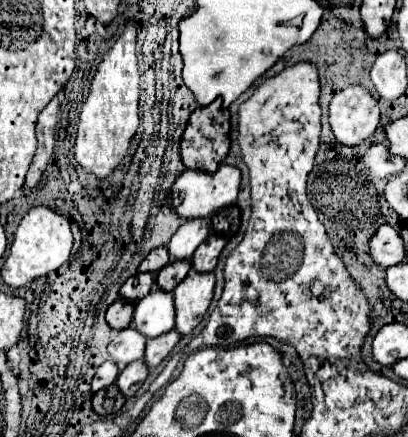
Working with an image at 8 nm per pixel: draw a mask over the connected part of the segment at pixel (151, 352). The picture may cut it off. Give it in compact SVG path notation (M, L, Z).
M175 330L167 332L167 334L161 334L159 338L153 338L153 340L147 340L147 348L145 348L145 358L143 362L149 366L149 368L157 368L165 358L167 354L173 350L173 346L179 342L179 334Z

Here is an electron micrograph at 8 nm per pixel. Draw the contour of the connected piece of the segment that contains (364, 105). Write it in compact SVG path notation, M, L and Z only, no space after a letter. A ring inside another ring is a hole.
M361 86L337 92L329 104L329 124L339 144L359 146L379 124L379 106Z

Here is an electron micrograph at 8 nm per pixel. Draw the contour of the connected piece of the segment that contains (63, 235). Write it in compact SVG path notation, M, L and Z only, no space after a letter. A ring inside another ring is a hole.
M45 204L33 206L23 216L23 220L15 230L15 238L9 248L9 256L3 264L1 276L9 286L25 286L29 280L35 280L65 264L71 256L71 246L73 246L73 234L69 220Z

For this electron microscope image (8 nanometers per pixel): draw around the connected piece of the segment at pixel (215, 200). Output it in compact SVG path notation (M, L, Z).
M221 164L217 172L207 174L207 172L197 172L197 170L185 170L175 184L171 186L173 192L177 192L177 206L173 206L175 214L181 220L191 220L191 218L207 218L211 214L215 214L217 210L221 210L223 206L229 206L231 202L235 202L237 194L239 194L239 184L241 184L241 172L235 166L227 166Z

